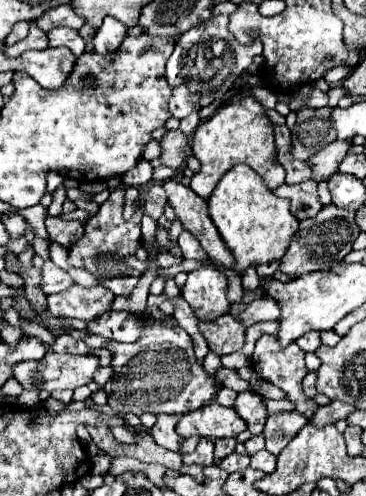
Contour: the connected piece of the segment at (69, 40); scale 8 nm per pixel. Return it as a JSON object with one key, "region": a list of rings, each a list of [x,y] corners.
{"region":[[[56,28],[56,30],[48,32],[48,40],[50,40],[50,46],[66,46],[66,48],[70,48],[76,58],[84,52],[84,46],[86,46],[82,36],[72,28]]]}

